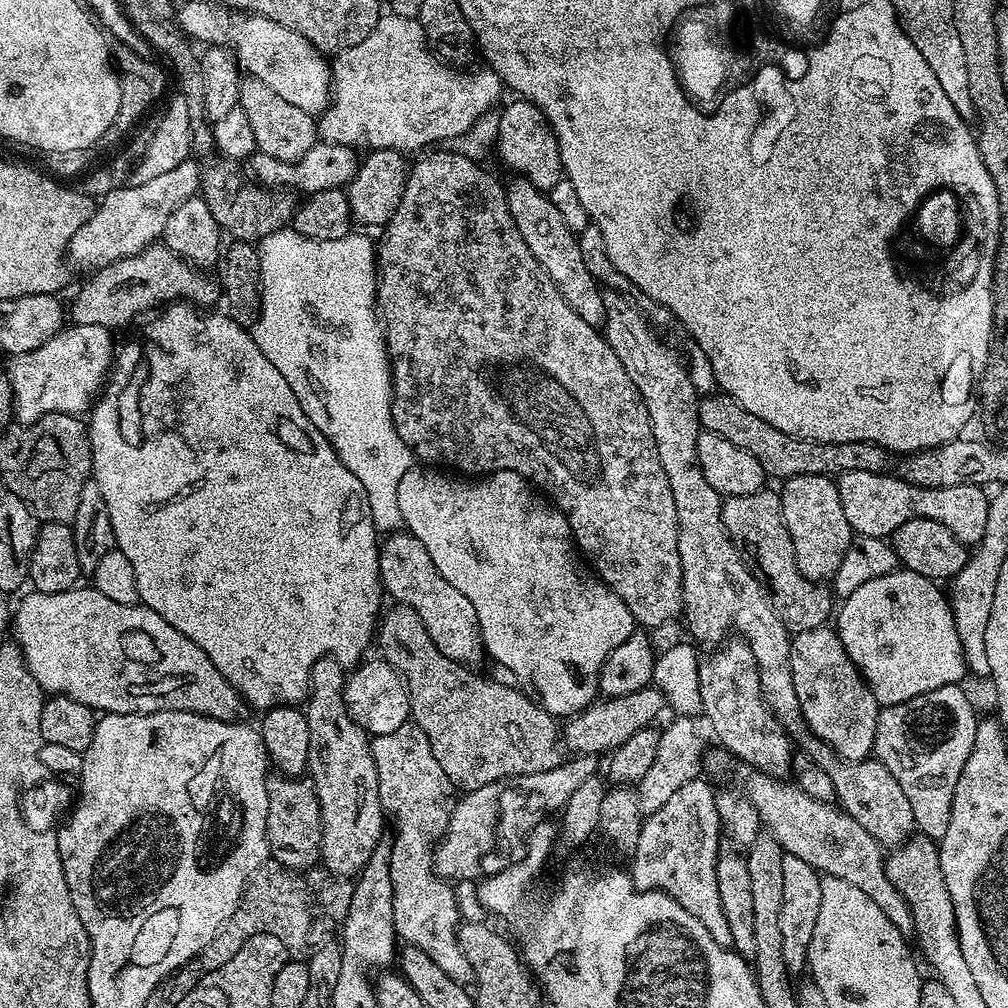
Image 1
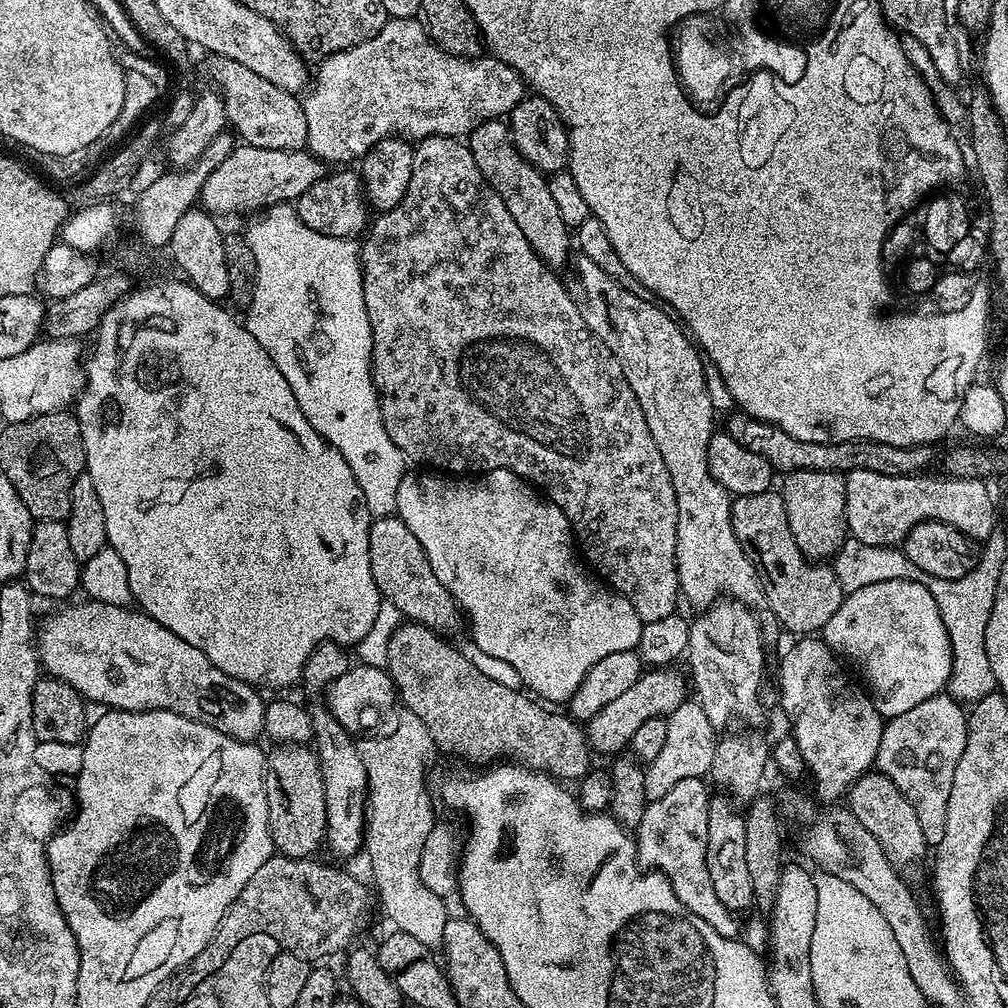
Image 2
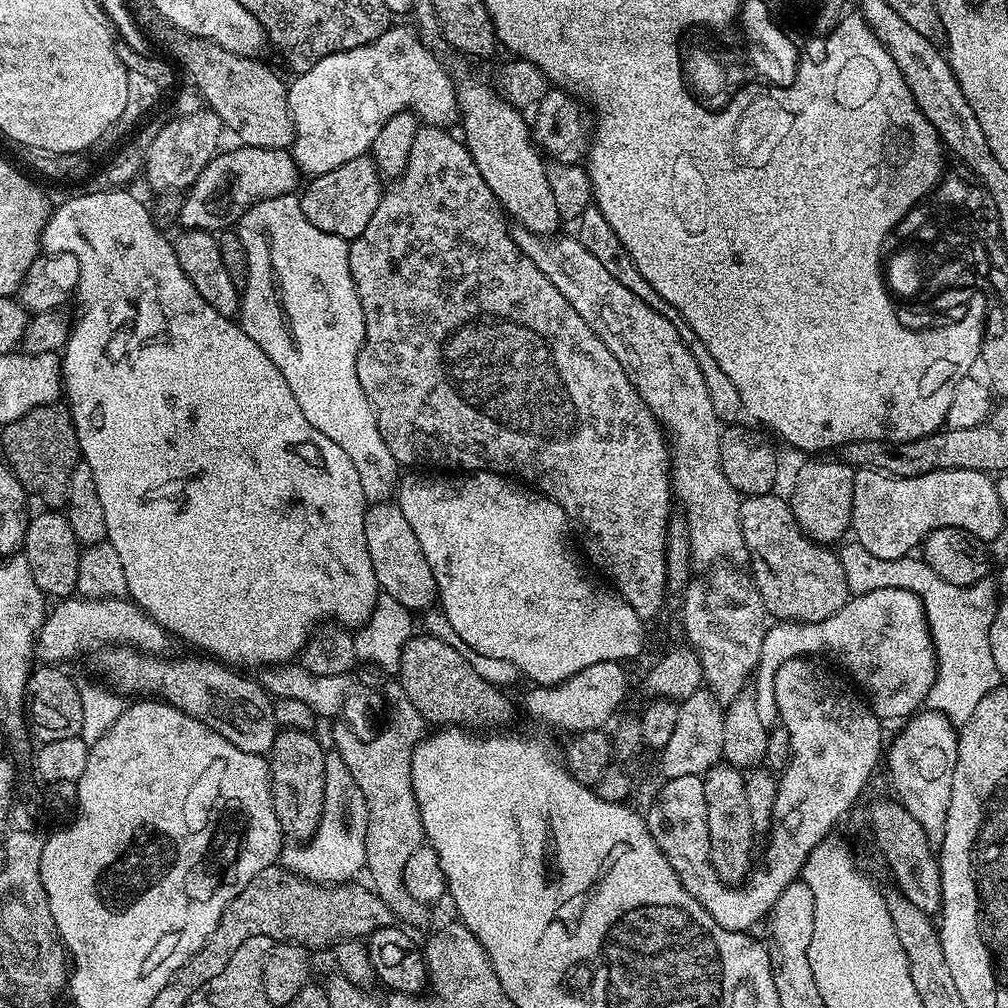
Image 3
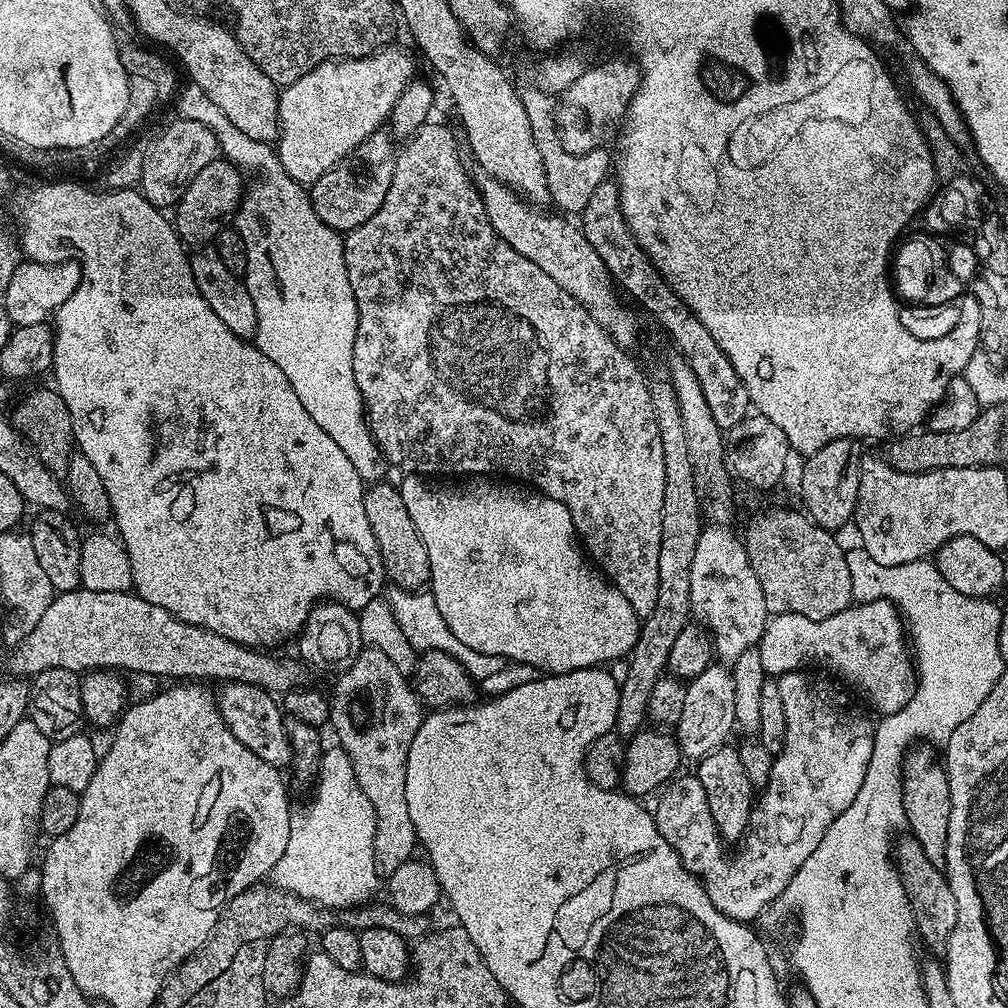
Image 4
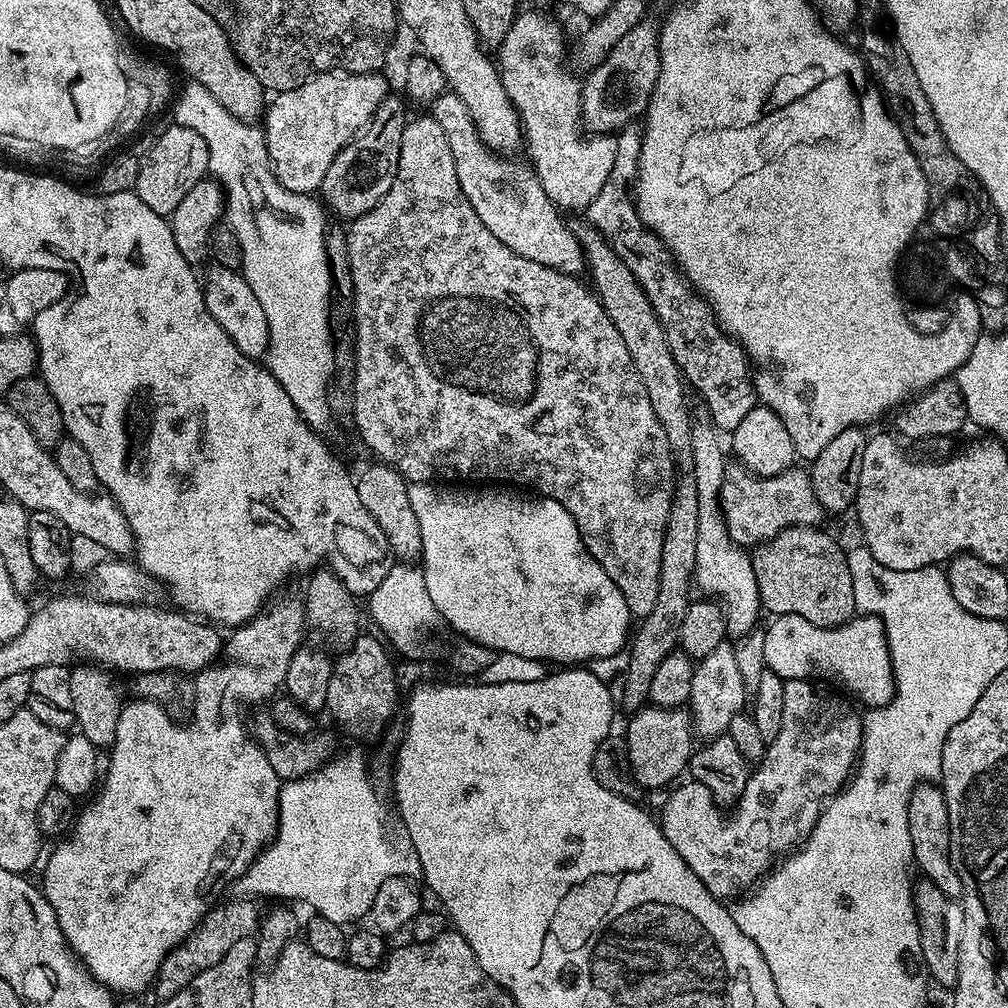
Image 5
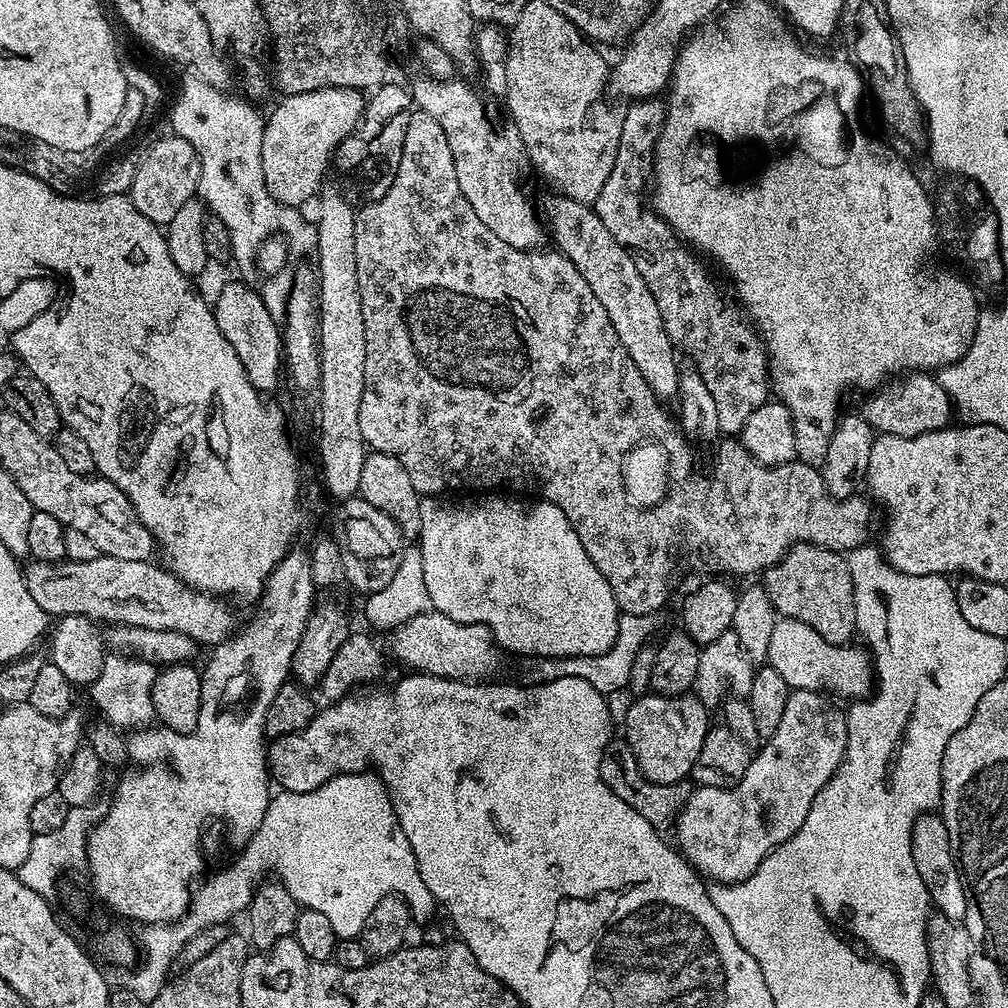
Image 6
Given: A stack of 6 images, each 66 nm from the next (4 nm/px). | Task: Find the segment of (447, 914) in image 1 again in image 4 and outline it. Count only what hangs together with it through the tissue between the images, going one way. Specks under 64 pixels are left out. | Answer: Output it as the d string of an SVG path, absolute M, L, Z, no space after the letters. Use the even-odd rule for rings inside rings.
M361 647L358 658L354 658L345 672L339 673L337 680L340 681L336 693L330 696L330 728L336 731L335 743L346 750L354 766L362 794L374 806L376 829L372 853L376 856L377 869L387 874L398 870L418 848L414 822L410 822L410 809L406 807L406 758L410 754L410 742L414 742L414 734L422 726L426 708L409 677L376 648ZM359 696L365 696L376 707L368 725L359 724L348 709Z

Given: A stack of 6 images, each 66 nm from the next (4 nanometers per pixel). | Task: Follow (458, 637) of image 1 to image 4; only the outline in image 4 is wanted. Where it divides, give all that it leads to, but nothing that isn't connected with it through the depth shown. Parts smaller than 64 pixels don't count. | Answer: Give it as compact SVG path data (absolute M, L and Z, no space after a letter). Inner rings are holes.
M372 482L365 487L366 518L370 518L370 526L374 530L374 538L382 554L387 579L397 588L420 590L432 578L430 558L426 554L426 542L422 542L414 521L410 519L410 513L406 511L406 502L402 502L399 487L395 483L388 483Z

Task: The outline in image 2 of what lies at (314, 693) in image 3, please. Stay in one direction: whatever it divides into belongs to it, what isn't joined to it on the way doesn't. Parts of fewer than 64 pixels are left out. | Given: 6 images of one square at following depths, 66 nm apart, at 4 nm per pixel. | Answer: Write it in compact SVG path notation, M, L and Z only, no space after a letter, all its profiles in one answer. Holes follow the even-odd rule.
M361 662L353 663L326 690L326 707L332 712L342 727L353 734L363 734L368 738L384 736L394 723L394 713L398 708L396 683L384 668L375 668Z

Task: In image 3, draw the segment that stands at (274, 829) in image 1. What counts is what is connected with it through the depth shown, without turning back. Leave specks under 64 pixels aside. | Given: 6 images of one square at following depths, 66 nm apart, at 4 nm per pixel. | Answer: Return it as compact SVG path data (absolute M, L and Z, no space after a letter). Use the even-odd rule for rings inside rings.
M281 727L272 743L268 772L272 775L272 801L280 830L296 842L307 842L318 830L326 794L326 749L303 728Z

